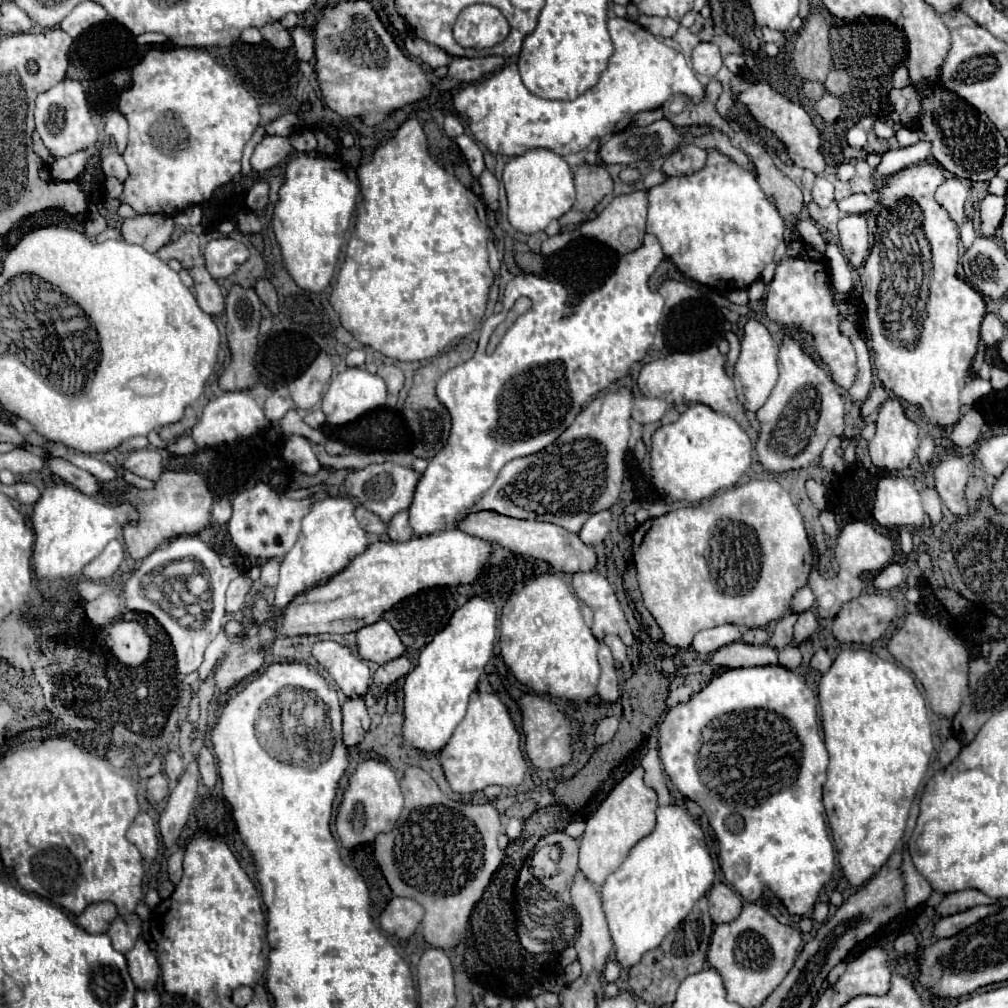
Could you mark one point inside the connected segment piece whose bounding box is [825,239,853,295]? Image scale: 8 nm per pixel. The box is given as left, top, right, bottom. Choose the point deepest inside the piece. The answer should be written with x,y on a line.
841,274

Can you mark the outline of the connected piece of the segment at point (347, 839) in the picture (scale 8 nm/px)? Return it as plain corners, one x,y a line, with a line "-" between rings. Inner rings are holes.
363,761
357,765
355,773
349,777
349,787
343,795
337,813
337,833
345,847
355,847
359,843
371,843
379,833
389,833
403,809
403,793
395,771
381,761

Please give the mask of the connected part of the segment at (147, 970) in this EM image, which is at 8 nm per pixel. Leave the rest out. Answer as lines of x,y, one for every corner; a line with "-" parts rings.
137,939
135,947
125,953
129,975
137,989
149,989
155,987
159,977
159,965
155,953
149,949
145,939

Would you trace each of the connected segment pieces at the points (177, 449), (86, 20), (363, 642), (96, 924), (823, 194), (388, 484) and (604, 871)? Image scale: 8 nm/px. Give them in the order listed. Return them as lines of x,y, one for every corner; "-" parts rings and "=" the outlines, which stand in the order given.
181,435
179,439
175,439
173,443
167,445
167,453
171,453
171,455
187,455
193,451
197,451
197,447
189,435
=
85,1
85,3
79,3
63,21
61,21
61,29
65,33
69,33
73,39
77,39
85,29
89,29
91,25
95,23
101,23
101,21
107,21
109,19
109,13
99,5
99,3
93,3
93,1
=
379,619
373,625
367,625
357,631
357,647
359,655
367,661
389,663
401,655
405,655
407,647
401,643
397,631
385,619
=
101,901
101,903
91,903
77,917
77,923
89,933
105,933
117,915
119,913
117,913
117,907
113,903
=
817,177
811,189
811,197
819,207
829,207
829,203
833,201
833,185
825,177
=
387,461
381,465
369,465
365,469
353,471
345,479
345,489
351,497
357,497
363,507
377,513
383,521
391,521
393,515
397,515
403,509
409,509
409,503
413,501
413,491
417,487
417,479
421,479
419,471
413,471
413,469
=
637,767
615,785
615,789
601,803
601,807
589,817
587,829
579,843
579,871
597,887
597,891
603,887
605,879
621,867
629,849
639,839
653,831
655,809
657,809
655,793
649,787
645,787
643,769

